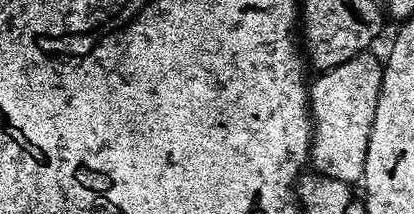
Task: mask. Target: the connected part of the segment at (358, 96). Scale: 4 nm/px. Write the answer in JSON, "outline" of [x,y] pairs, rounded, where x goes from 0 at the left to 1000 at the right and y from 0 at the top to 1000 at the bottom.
{"outline":[[[874,248],[848,266],[848,285],[829,285],[829,304],[809,304],[795,332],[773,336],[763,355],[766,374],[744,393],[746,528],[756,565],[756,668],[746,682],[746,762],[763,813],[787,818],[845,864],[874,850],[886,752],[886,678],[920,430],[923,327],[925,294],[918,271],[911,280],[901,248]]]}

